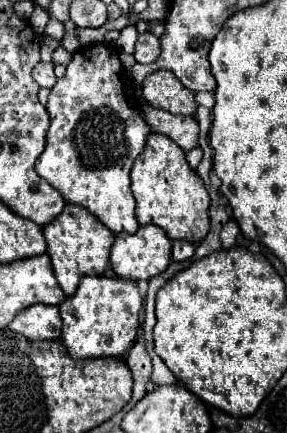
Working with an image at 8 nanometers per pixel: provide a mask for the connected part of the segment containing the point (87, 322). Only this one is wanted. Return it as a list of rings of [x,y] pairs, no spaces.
[[[83,276],[77,292],[69,296],[61,306],[61,340],[73,358],[99,358],[99,356],[123,356],[137,338],[139,312],[143,298],[137,292],[135,282],[107,276]]]

